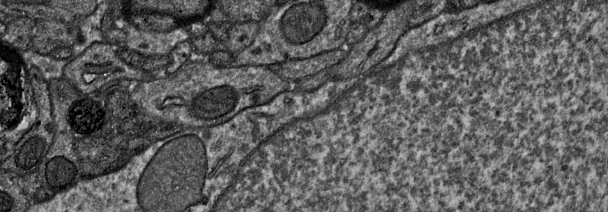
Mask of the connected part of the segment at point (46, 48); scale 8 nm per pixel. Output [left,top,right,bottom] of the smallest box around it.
[31,20,78,55]

